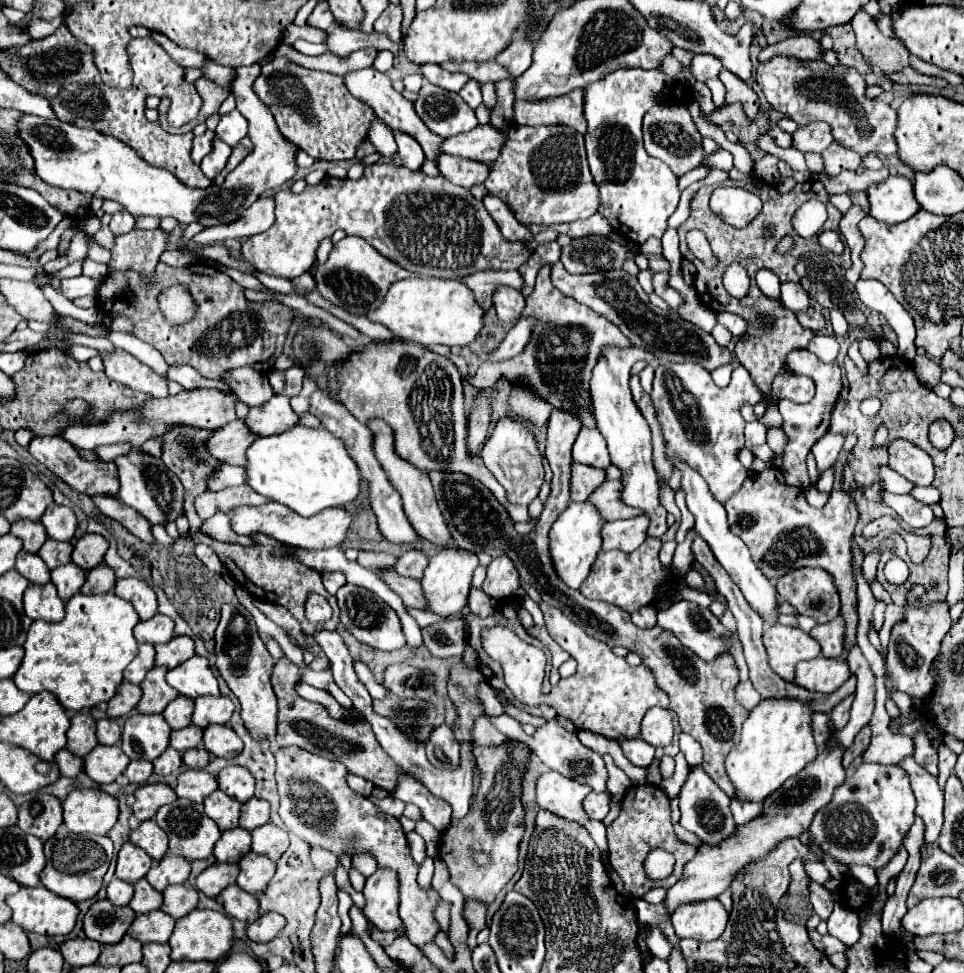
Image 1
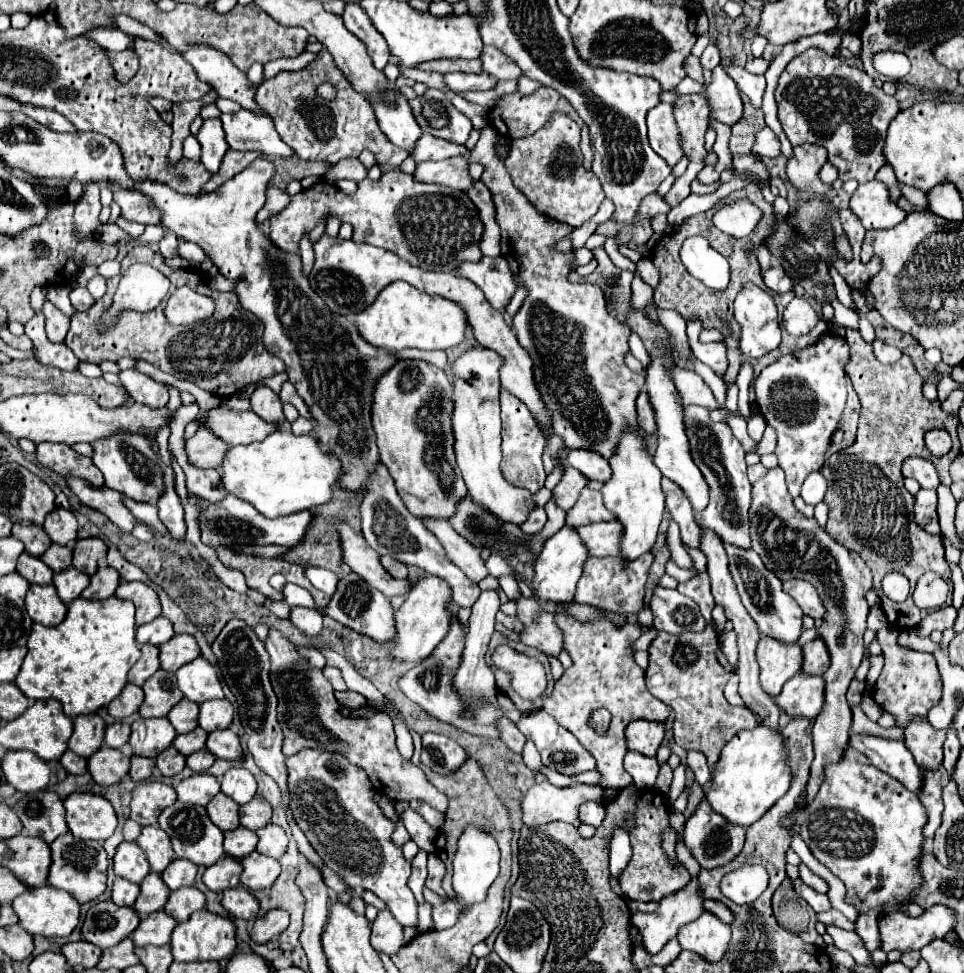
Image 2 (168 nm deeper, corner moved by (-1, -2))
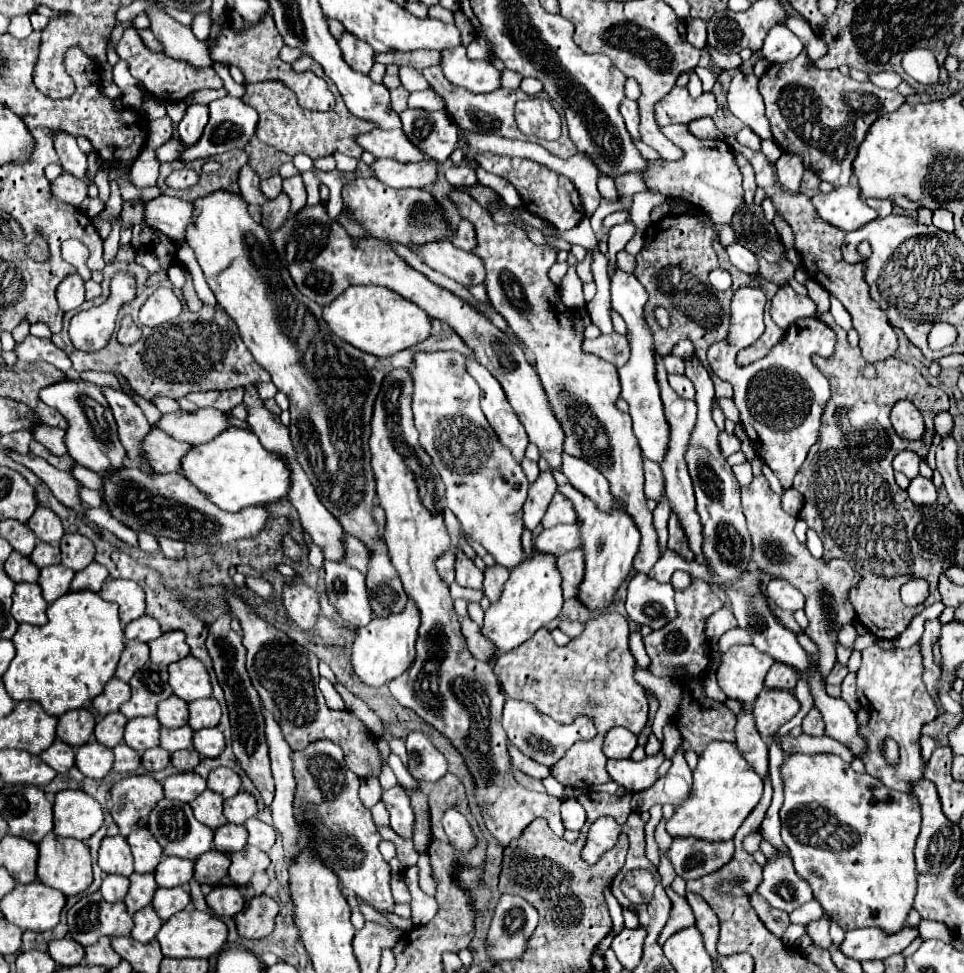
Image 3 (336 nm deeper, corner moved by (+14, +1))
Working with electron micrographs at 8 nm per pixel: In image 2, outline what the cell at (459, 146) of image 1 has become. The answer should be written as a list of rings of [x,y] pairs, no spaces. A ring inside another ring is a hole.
[[[422,135],[410,157],[420,163],[420,161],[426,161],[426,159],[432,159],[432,161],[440,161],[440,159],[448,159],[448,157],[454,157],[454,155],[462,155],[462,157],[470,157],[470,151],[464,147],[464,145],[452,145],[452,141],[440,141],[436,137],[428,137],[428,135]]]

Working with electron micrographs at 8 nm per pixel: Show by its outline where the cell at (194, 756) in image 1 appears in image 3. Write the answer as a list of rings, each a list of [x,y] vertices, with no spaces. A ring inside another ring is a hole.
[[[187,748],[187,750],[179,750],[171,754],[171,764],[179,770],[179,772],[191,772],[197,764],[199,764],[201,756],[195,748]]]

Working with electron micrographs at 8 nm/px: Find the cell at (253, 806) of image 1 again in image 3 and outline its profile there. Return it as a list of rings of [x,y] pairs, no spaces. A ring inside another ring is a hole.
[[[239,792],[223,802],[223,814],[231,824],[245,824],[245,820],[257,816],[257,802],[251,794]]]

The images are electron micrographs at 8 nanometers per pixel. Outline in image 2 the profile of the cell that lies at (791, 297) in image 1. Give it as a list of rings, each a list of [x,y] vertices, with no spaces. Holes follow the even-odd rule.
[[[770,267],[770,269],[762,271],[762,279],[764,279],[766,287],[776,293],[792,291],[792,279],[786,275],[786,271],[782,267]]]

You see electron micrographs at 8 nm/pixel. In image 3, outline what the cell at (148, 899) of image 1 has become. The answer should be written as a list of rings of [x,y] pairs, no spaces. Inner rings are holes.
[[[133,872],[129,880],[131,880],[131,886],[125,896],[125,906],[127,906],[127,912],[133,916],[137,910],[151,904],[153,894],[157,890],[157,882],[153,874],[137,874],[137,872]]]

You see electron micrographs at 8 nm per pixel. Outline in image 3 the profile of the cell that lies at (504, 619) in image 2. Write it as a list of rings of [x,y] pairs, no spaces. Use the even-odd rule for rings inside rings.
[[[535,552],[531,558],[525,558],[521,566],[515,566],[511,570],[509,580],[505,582],[505,590],[497,602],[493,602],[485,610],[485,624],[481,632],[493,640],[493,644],[499,650],[513,650],[521,642],[529,640],[535,630],[543,628],[547,622],[551,622],[561,606],[563,606],[563,594],[561,594],[561,572],[557,570],[557,558],[553,554],[541,554]]]

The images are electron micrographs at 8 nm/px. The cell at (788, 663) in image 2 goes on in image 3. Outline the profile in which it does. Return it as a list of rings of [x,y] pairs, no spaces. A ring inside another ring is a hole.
[[[737,644],[725,652],[717,680],[727,698],[753,704],[765,688],[765,674],[771,666],[773,658],[769,654],[761,654],[753,644]]]

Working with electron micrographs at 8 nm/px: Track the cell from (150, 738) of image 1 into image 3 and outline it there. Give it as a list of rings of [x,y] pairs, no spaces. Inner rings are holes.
[[[155,716],[149,718],[133,718],[125,726],[123,740],[137,752],[145,752],[147,748],[159,746],[159,720]]]

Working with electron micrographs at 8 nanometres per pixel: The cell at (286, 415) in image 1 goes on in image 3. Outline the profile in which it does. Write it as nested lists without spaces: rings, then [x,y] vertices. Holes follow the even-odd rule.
[[[199,408],[195,412],[171,412],[163,414],[157,428],[165,430],[169,436],[181,442],[189,442],[193,446],[211,442],[217,434],[225,432],[233,424],[229,422],[227,414],[217,408]]]

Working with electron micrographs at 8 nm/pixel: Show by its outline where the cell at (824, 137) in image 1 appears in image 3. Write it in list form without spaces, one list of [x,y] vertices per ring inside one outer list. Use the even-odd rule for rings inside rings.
[[[781,154],[781,158],[775,162],[777,168],[777,178],[781,182],[781,186],[789,192],[799,192],[799,184],[805,172],[803,166],[803,158],[799,154]]]

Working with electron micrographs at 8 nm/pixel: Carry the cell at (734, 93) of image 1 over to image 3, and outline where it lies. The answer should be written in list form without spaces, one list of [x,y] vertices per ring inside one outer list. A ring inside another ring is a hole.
[[[673,88],[657,106],[657,124],[689,124],[691,120],[713,116],[717,112],[717,98],[713,92],[703,92],[699,98],[691,98],[687,88]]]

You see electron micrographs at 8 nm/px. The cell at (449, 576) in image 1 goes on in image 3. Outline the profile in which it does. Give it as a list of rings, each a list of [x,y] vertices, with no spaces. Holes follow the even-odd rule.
[[[409,598],[401,614],[373,618],[365,628],[359,628],[355,644],[353,644],[353,656],[351,656],[353,670],[357,672],[357,676],[365,684],[377,688],[397,678],[399,674],[403,674],[415,658],[415,640],[417,640],[419,626],[421,626],[421,614],[417,610],[417,604]]]

